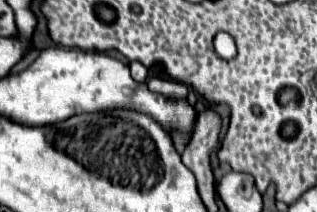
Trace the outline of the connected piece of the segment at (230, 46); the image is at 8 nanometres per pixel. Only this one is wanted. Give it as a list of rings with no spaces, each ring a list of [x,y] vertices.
[[[216,34],[214,38],[214,46],[216,46],[216,52],[224,58],[224,60],[232,60],[236,56],[236,44],[234,40],[228,38],[228,34]]]

